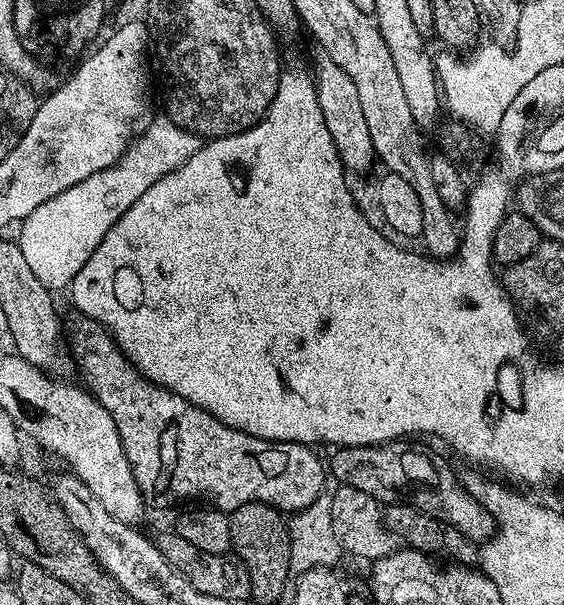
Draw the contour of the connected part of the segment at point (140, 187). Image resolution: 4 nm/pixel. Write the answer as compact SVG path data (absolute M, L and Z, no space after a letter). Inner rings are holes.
M155 115L148 120L147 128L128 145L118 162L100 173L63 189L55 197L41 203L18 226L17 244L25 263L33 275L52 291L66 290L72 279L89 263L89 255L97 251L97 243L105 239L105 231L165 175L184 165L201 144L195 134L177 127L165 115Z

